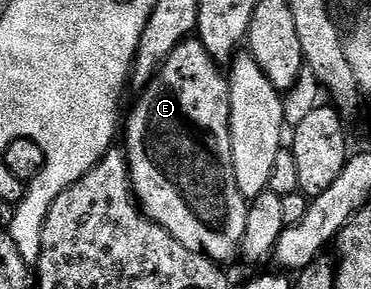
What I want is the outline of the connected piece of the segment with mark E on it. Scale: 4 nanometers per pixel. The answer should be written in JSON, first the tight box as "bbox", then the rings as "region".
{"bbox":[123,37,250,264],"region":[[[196,37],[186,38],[175,48],[175,52],[171,52],[171,56],[167,56],[167,60],[162,64],[157,77],[151,80],[149,87],[140,91],[138,98],[141,99],[134,104],[133,111],[129,114],[129,123],[126,126],[124,123],[123,126],[123,138],[125,134],[123,146],[129,160],[129,179],[133,182],[133,197],[136,198],[141,212],[152,222],[159,224],[167,232],[171,232],[171,236],[179,240],[183,248],[210,258],[212,262],[226,264],[225,262],[231,261],[236,254],[238,257],[239,247],[247,232],[250,203],[241,194],[239,184],[236,183],[235,164],[232,160],[232,110],[229,107],[229,80],[223,72],[221,75],[221,70],[222,67],[209,55],[207,48]]]}

